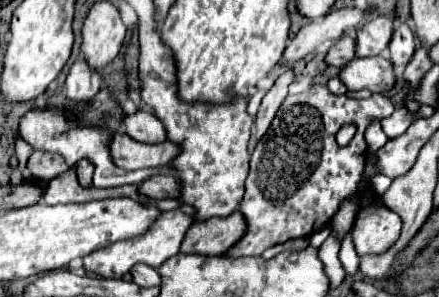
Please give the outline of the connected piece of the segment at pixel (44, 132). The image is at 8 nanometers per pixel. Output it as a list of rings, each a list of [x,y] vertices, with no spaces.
[[[33,109],[21,119],[21,137],[27,141],[35,151],[49,151],[59,155],[83,155],[93,157],[95,173],[93,173],[93,185],[101,189],[109,187],[123,187],[131,183],[141,183],[145,177],[151,177],[159,173],[159,169],[143,169],[143,171],[123,171],[117,169],[109,157],[109,139],[111,135],[91,129],[90,126],[83,126],[71,110],[66,112],[53,111],[53,109]]]

